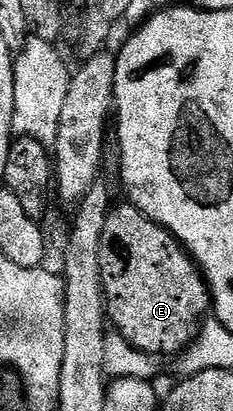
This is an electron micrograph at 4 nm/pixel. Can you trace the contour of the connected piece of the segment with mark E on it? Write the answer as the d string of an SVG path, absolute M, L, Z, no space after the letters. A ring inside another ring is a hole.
M122 202L121 205L110 207L109 217L103 226L103 238L99 242L99 270L101 271L101 286L105 293L105 306L107 309L107 320L110 325L115 327L116 335L121 336L132 348L137 348L140 352L145 352L147 355L160 358L160 356L176 357L178 354L188 348L192 340L196 340L197 333L201 331L203 321L210 315L211 312L211 293L209 285L205 283L204 275L197 263L193 260L185 250L185 245L177 240L163 226L159 226L151 218L147 218L140 210L133 207L128 202Z

